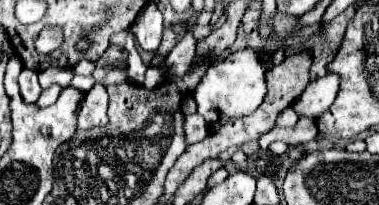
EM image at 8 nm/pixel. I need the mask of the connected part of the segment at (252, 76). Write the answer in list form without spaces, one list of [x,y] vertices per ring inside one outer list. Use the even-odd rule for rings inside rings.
[[[243,48],[233,54],[229,54],[223,60],[211,62],[207,68],[207,74],[201,78],[199,86],[193,92],[193,98],[197,102],[197,112],[207,114],[211,110],[217,110],[221,116],[247,116],[257,110],[257,106],[263,102],[267,94],[267,82],[265,82],[265,68],[261,64],[261,54],[257,48]]]

